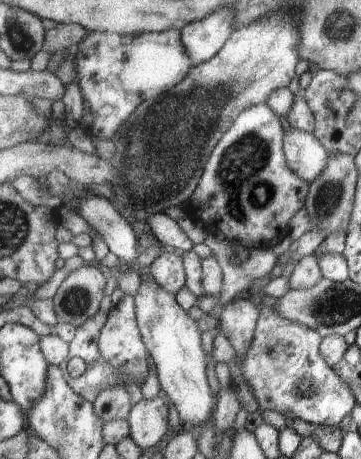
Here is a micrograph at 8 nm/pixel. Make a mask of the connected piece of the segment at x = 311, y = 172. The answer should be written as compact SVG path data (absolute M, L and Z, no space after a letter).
M289 127L282 136L287 166L310 183L327 164L330 153L313 133Z

